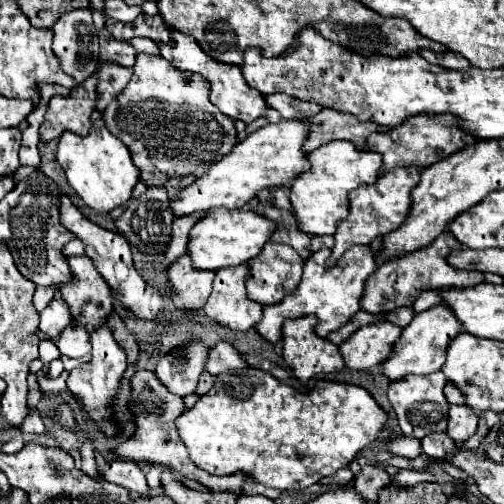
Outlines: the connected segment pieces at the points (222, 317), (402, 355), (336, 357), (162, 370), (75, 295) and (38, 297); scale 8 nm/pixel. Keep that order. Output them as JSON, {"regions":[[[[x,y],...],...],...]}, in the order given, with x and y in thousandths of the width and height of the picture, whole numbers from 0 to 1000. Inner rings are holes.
{"regions":[[[[490,528],[438,532],[423,556],[423,579],[403,619],[431,643],[458,655],[494,655],[522,627],[522,607],[490,595]]],[[[867,603],[835,623],[827,623],[815,643],[808,651],[800,651],[792,675],[780,683],[776,702],[768,706],[768,714],[756,722],[756,742],[772,754],[772,758],[788,758],[800,746],[815,742],[815,738],[835,738],[835,742],[859,742],[867,734],[875,734],[879,714],[883,714],[883,698],[887,698],[887,683],[915,659],[911,639],[903,635],[899,619],[879,607]]],[[[605,627],[589,635],[569,635],[562,647],[562,714],[581,734],[585,750],[593,750],[597,758],[613,758],[633,742],[673,738],[685,730],[681,710],[673,702],[673,687],[657,683],[645,671],[625,667],[625,643],[629,643],[625,627]]],[[[383,679],[363,694],[343,694],[312,722],[312,750],[351,786],[371,786],[387,774],[387,762],[403,738],[403,714],[411,714],[415,690],[403,679]]],[[[133,508],[141,532],[141,560],[117,571],[121,591],[133,599],[145,639],[196,647],[224,619],[224,579],[212,560],[188,540],[173,508]]],[[[73,567],[69,575],[69,587],[65,587],[65,603],[69,603],[69,615],[81,619],[89,611],[89,603],[97,603],[109,587],[109,571],[105,567]]]]}

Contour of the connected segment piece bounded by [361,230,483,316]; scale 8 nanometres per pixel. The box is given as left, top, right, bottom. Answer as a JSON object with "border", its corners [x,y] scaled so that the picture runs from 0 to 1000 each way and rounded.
{"border":[[[875,460],[851,488],[796,508],[796,512],[780,512],[764,524],[756,524],[724,560],[724,579],[716,591],[716,615],[740,623],[740,627],[756,627],[768,619],[780,619],[784,611],[796,607],[815,607],[835,579],[855,575],[855,571],[879,571],[879,567],[942,567],[950,560],[958,560],[958,544],[950,540],[911,540],[903,532],[895,532],[887,524],[887,504],[895,496],[911,496],[919,492],[899,468],[895,460]]]}

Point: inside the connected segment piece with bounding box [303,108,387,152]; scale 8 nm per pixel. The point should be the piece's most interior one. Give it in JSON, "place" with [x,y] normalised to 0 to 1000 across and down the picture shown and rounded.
{"place":[651,248]}

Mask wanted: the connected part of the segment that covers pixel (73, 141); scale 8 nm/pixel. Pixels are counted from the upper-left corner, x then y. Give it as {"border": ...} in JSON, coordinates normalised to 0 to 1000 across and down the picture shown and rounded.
{"border":[[[208,250],[181,254],[177,270],[153,270],[145,262],[125,262],[117,278],[113,317],[133,345],[137,369],[188,421],[220,421],[244,409],[260,393],[264,373],[276,361],[276,333],[260,325],[260,306],[252,290],[236,274],[228,274]]]}

